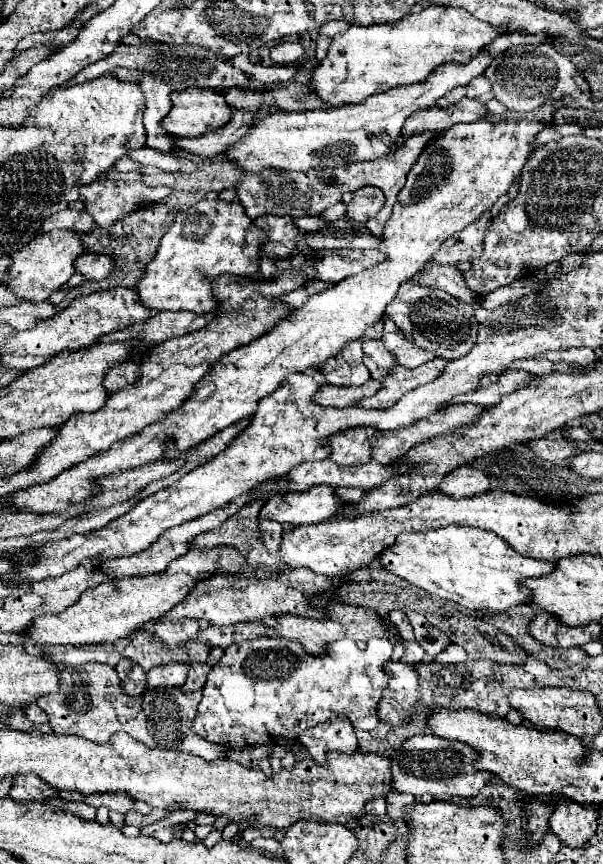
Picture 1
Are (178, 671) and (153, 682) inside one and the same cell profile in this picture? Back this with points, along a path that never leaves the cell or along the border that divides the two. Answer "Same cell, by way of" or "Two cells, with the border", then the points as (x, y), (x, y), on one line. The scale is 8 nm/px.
Same cell, by way of (176, 675)

